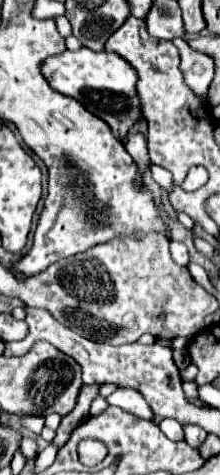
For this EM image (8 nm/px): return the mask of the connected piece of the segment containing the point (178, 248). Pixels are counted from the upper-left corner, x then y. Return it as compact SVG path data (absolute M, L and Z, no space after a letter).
M170 241L170 255L172 255L172 261L178 263L178 265L187 266L189 263L188 249L180 241Z

